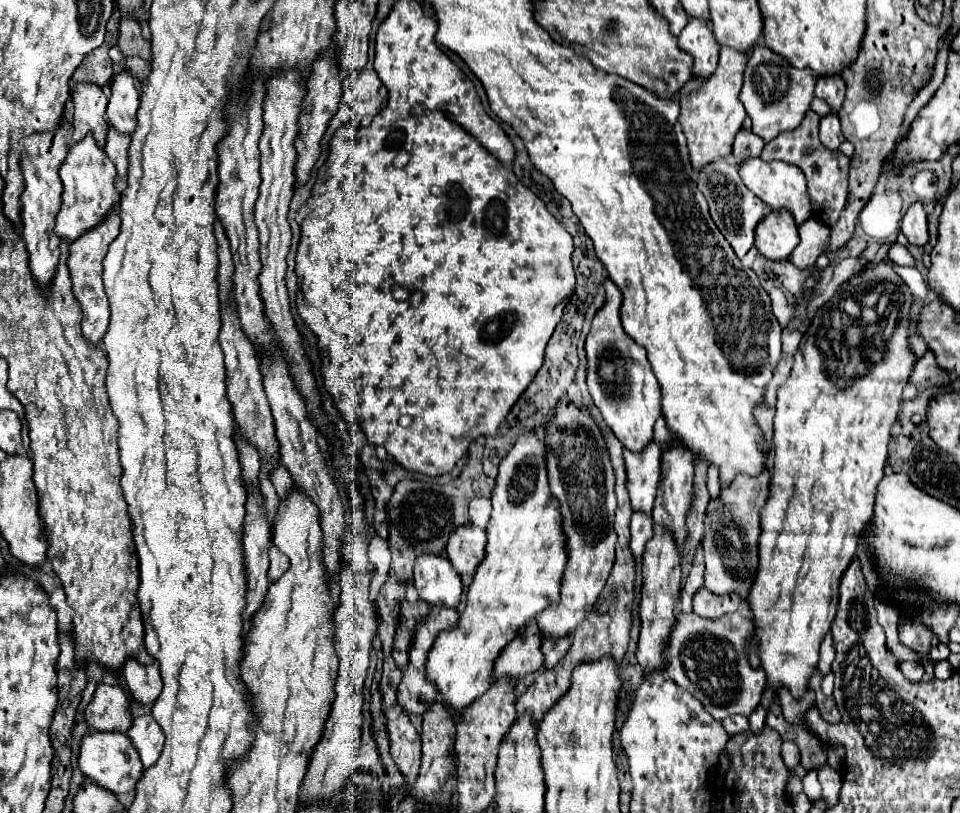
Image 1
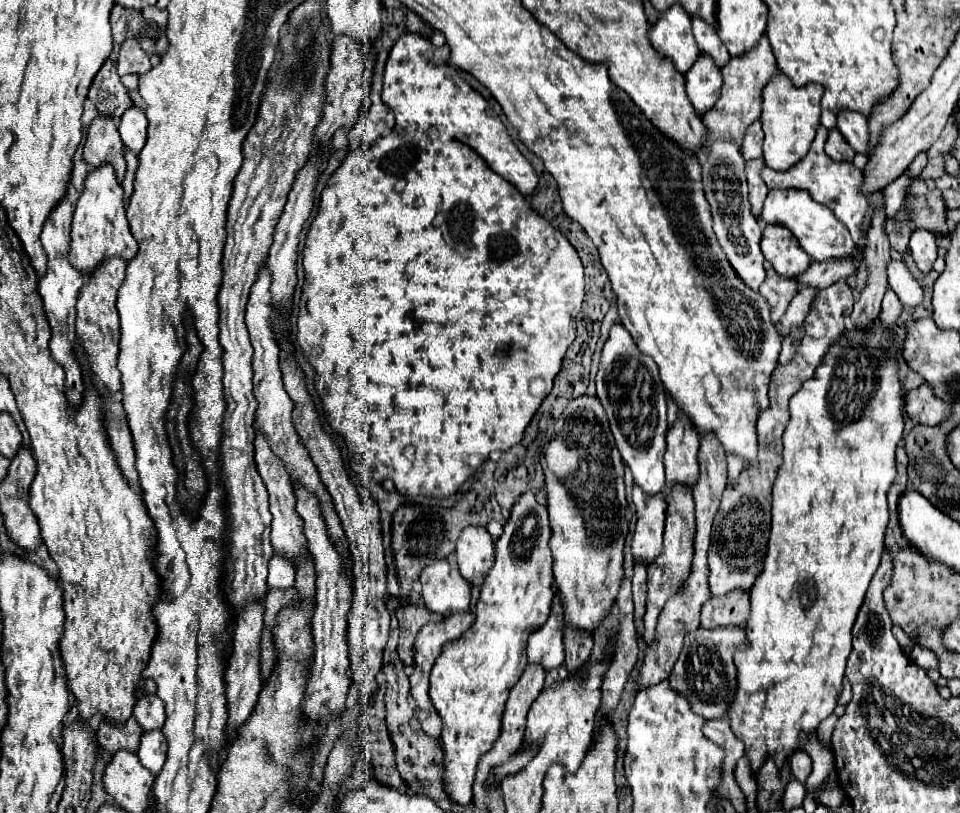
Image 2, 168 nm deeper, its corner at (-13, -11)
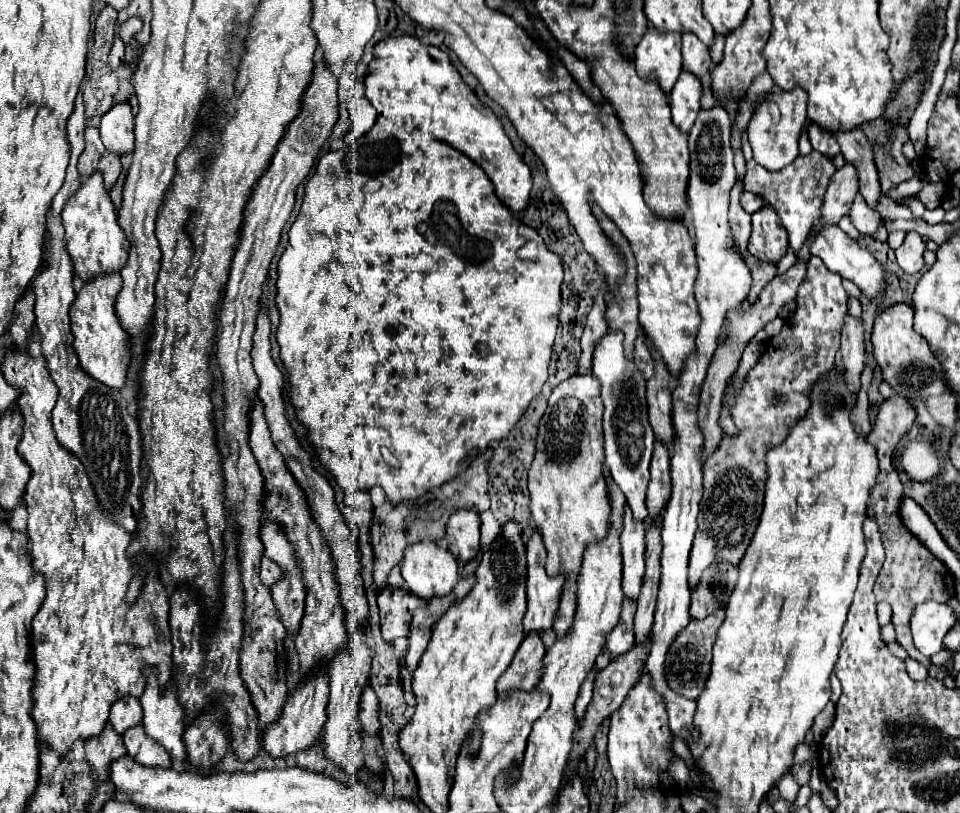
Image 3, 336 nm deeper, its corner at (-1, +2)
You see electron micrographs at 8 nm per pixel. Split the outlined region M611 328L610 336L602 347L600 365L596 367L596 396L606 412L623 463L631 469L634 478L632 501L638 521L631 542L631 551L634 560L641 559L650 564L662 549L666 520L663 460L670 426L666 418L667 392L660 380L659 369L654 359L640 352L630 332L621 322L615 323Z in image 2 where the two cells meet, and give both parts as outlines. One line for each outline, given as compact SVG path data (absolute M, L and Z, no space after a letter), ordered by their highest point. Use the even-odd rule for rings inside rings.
M621 322L611 328L602 347L600 365L596 367L596 396L606 412L623 463L631 469L635 485L642 487L643 494L653 497L665 490L663 460L670 426L666 418L667 392L654 359L640 352Z
M635 484L632 501L638 521L631 542L631 551L634 560L641 559L650 564L660 554L663 546L667 501L664 493L648 497L647 494L643 494L642 487Z

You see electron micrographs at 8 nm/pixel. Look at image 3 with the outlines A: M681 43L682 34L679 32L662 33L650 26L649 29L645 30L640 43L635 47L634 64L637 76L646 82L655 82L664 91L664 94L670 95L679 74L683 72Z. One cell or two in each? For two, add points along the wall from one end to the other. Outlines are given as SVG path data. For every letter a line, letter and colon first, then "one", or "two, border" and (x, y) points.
A: one

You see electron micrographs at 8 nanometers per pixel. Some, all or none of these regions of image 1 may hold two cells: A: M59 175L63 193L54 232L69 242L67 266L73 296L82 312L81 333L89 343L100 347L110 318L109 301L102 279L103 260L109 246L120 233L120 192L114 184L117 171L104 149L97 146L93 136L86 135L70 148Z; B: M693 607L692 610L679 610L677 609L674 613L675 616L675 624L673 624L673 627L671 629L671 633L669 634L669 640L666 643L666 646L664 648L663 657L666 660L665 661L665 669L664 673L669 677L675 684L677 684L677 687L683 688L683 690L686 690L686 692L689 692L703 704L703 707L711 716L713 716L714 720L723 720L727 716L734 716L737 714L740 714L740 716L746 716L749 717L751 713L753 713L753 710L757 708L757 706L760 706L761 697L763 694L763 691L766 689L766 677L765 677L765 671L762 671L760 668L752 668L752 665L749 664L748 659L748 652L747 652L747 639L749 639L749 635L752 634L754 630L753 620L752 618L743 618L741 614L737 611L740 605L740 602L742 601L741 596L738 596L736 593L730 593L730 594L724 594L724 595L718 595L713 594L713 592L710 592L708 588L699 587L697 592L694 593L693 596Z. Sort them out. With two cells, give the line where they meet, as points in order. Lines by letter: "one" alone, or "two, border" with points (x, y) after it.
A: two, border (117, 207), (96, 226), (91, 227), (69, 243)
B: two, border (691, 610), (699, 615), (710, 618), (736, 611)

